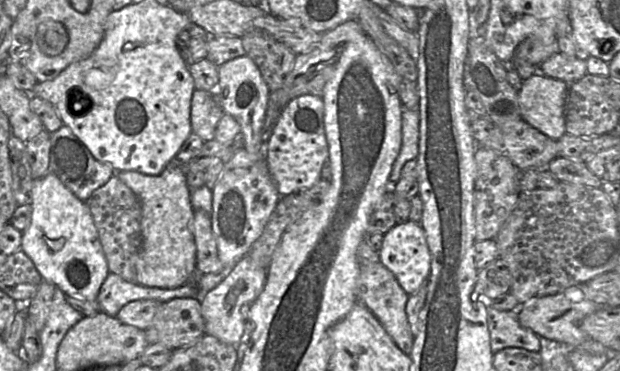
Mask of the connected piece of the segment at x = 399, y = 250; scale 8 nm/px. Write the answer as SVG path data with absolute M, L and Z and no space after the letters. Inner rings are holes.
M410 220L396 224L384 235L379 259L394 274L400 286L409 296L416 293L424 283L428 282L431 268L431 254L422 226Z

